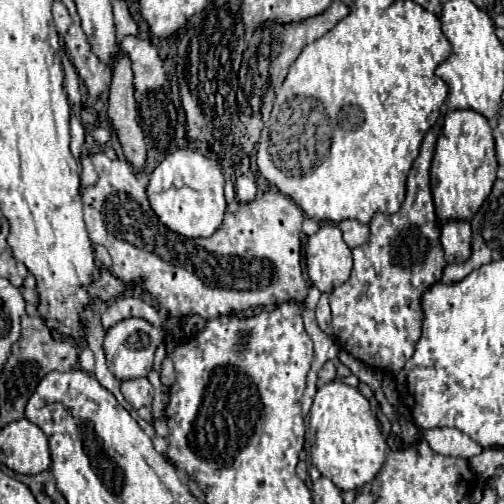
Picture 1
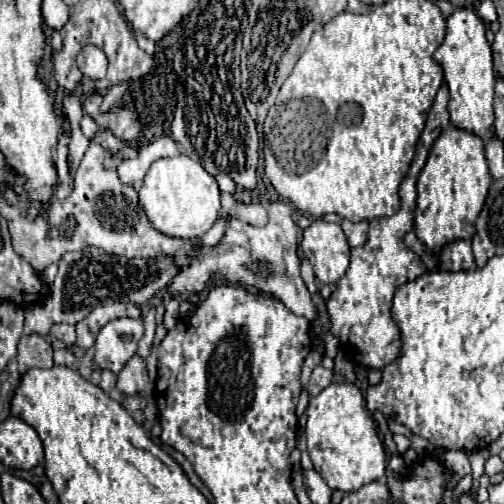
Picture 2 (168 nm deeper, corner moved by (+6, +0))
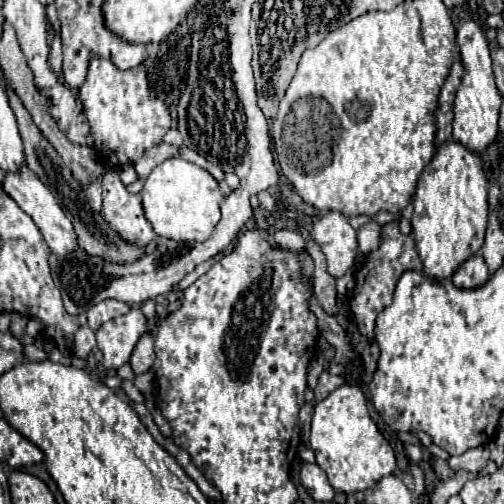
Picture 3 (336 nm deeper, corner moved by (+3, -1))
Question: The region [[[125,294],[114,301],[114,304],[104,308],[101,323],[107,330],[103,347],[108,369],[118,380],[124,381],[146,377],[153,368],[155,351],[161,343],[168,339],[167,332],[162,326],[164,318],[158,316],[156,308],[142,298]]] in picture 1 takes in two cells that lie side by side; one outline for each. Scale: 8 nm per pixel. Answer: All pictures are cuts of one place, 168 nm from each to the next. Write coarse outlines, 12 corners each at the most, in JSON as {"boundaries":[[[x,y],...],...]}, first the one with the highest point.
{"boundaries":[[[128,293],[104,308],[104,330],[129,317],[143,318],[156,327],[163,316],[152,304]],[[129,317],[111,326],[103,347],[121,381],[146,377],[163,326]]]}

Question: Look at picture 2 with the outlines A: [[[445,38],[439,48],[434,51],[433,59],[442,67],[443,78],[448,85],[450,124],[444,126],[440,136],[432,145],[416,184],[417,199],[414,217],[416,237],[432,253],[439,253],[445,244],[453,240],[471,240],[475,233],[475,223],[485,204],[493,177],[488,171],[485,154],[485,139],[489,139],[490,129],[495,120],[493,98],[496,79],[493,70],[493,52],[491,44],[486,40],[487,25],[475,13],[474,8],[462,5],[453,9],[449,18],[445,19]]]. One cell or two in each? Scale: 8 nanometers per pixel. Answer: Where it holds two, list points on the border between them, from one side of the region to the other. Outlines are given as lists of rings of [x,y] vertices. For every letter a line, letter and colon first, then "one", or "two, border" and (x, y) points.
A: two, border (450, 124), (472, 131), (484, 139)

